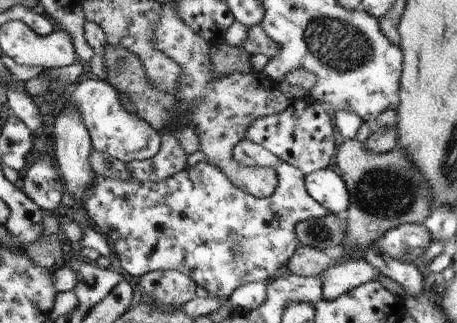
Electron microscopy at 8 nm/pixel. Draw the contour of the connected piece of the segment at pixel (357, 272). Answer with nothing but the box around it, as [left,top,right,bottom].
[319,259,381,299]

